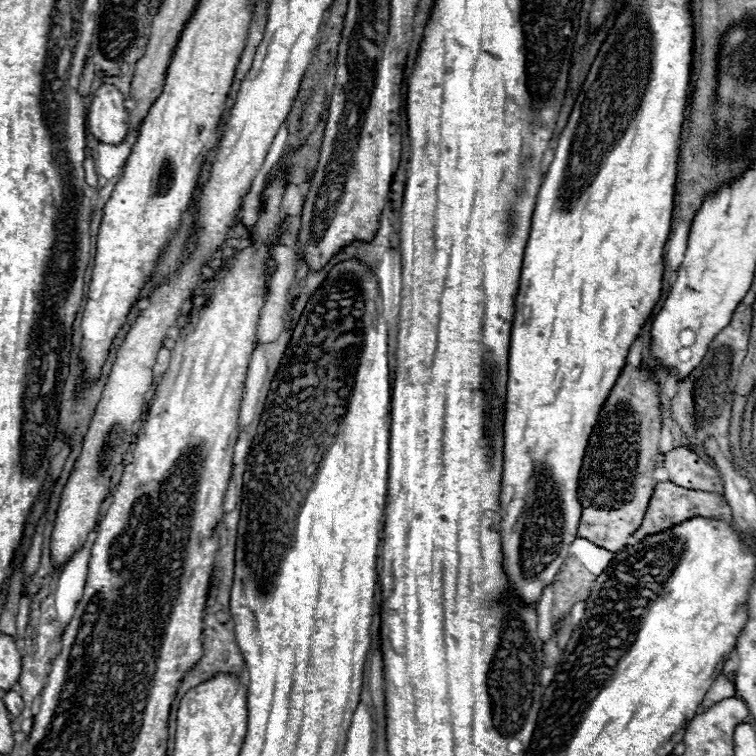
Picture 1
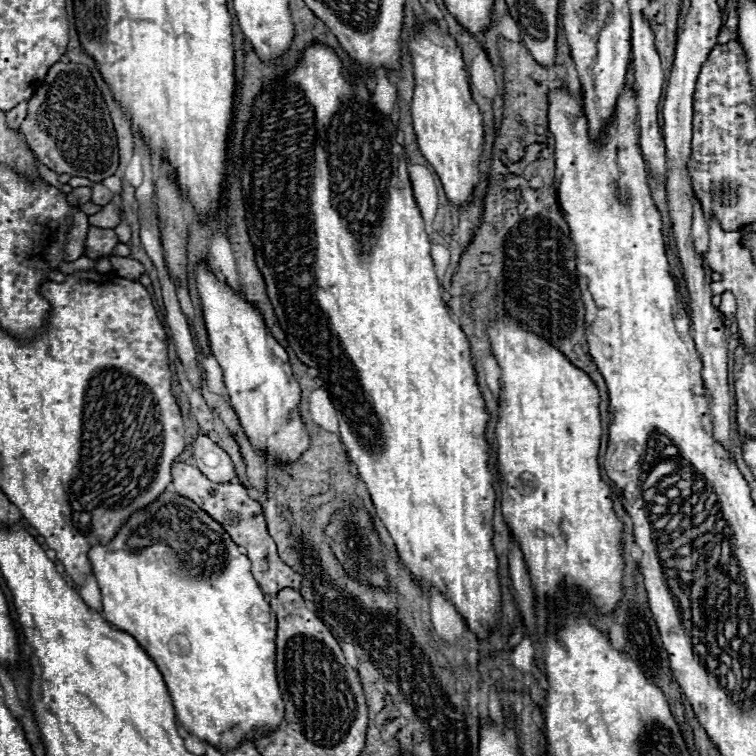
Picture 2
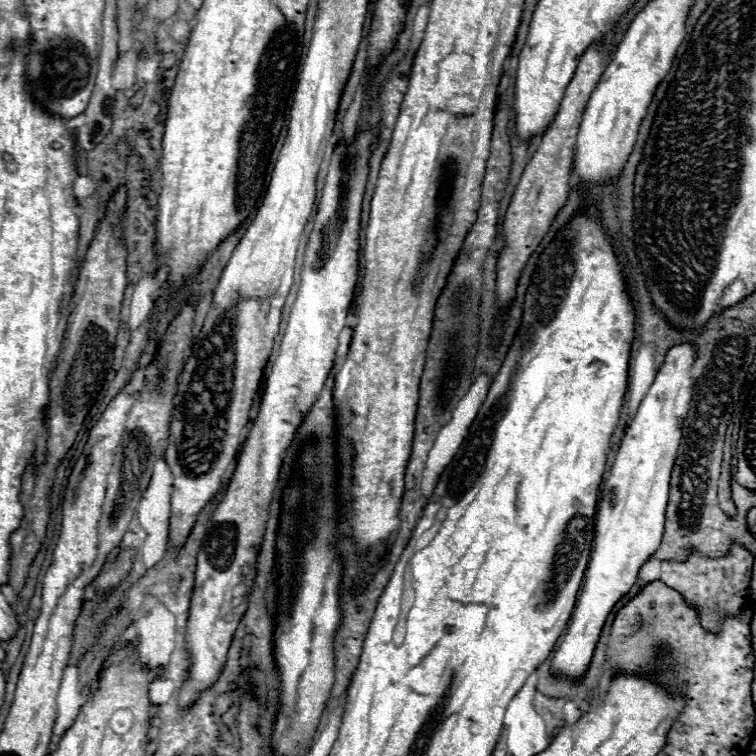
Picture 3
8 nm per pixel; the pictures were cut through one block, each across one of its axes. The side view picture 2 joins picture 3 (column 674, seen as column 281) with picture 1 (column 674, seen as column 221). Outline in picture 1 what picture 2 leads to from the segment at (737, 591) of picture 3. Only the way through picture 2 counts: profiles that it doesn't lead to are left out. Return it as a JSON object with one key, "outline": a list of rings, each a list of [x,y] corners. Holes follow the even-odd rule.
{"outline":[[[658,482],[656,488],[654,488],[654,494],[650,498],[648,510],[644,514],[644,520],[642,520],[640,528],[632,536],[636,540],[642,540],[648,534],[666,530],[666,528],[670,528],[674,524],[680,524],[682,520],[688,520],[688,518],[698,516],[698,514],[700,516],[714,516],[714,518],[722,518],[722,520],[732,522],[730,506],[728,506],[728,502],[720,494],[716,494],[716,492],[704,492],[704,490],[686,490],[686,488],[676,486],[672,482]]]}

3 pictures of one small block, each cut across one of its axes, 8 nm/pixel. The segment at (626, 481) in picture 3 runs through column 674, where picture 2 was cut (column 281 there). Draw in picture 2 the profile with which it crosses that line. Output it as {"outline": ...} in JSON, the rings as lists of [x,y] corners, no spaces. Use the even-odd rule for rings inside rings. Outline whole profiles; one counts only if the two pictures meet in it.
{"outline":[[[206,262],[194,266],[194,276],[212,354],[224,372],[224,384],[244,432],[258,450],[266,450],[272,458],[296,460],[310,440],[300,420],[300,386],[292,376],[286,350],[266,328],[260,308],[236,294],[230,284],[220,282]]]}

